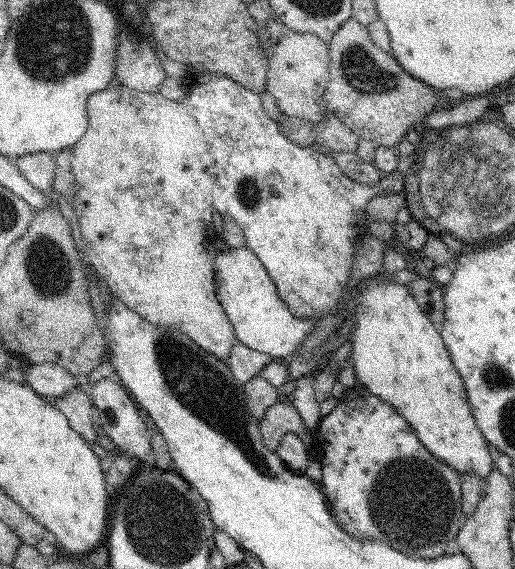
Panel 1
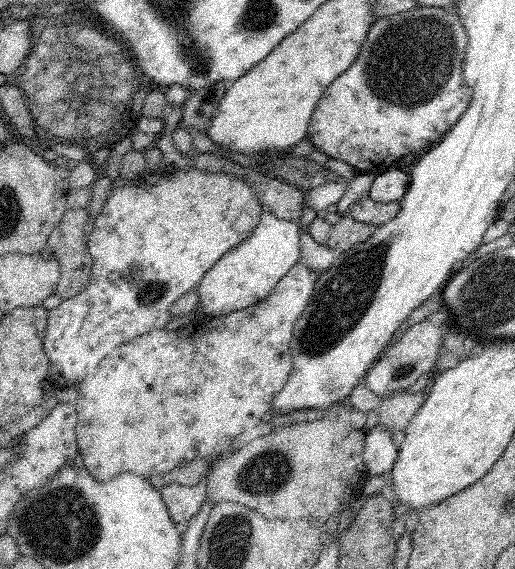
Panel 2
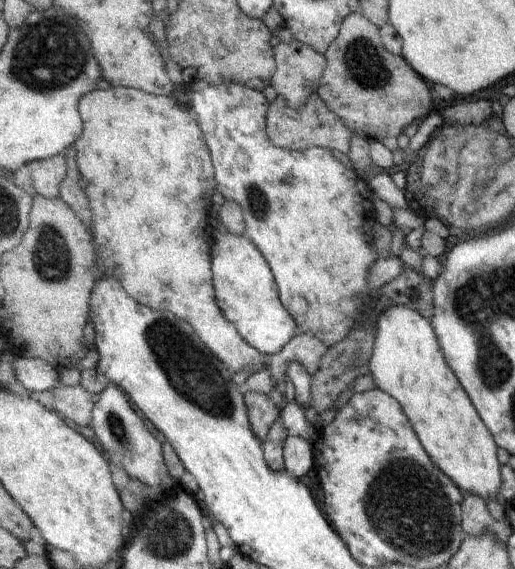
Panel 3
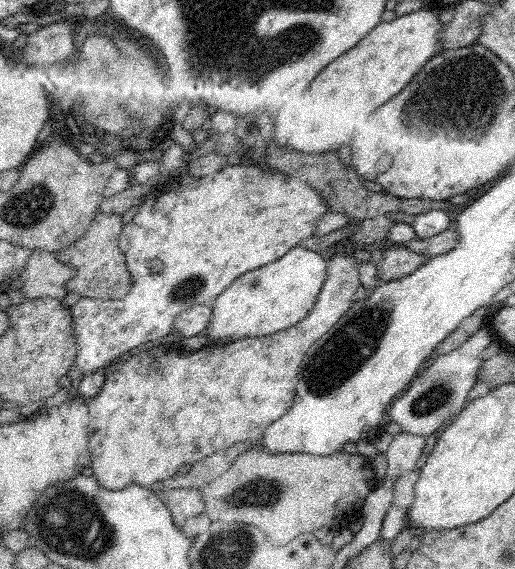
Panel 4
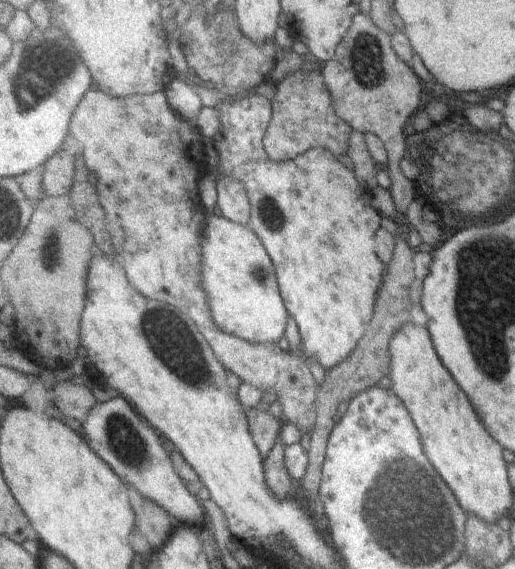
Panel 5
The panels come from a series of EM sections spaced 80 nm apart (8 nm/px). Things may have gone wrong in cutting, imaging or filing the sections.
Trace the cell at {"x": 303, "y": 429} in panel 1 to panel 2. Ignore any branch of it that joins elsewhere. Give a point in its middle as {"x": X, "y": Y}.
{"x": 369, "y": 209}

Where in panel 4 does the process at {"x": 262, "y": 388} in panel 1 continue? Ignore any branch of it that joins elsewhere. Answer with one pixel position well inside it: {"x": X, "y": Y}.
{"x": 400, "y": 260}

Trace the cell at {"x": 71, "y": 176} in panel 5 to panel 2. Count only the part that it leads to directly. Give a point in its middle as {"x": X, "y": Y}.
{"x": 183, "y": 502}

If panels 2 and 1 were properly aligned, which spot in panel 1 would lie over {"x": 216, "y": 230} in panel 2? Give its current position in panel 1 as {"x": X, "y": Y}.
{"x": 297, "y": 275}

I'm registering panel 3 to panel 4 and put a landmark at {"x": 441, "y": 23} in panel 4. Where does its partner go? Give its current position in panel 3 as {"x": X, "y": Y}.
{"x": 490, "y": 508}

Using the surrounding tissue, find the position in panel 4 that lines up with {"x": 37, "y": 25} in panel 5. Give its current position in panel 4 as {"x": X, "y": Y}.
{"x": 37, "y": 539}

